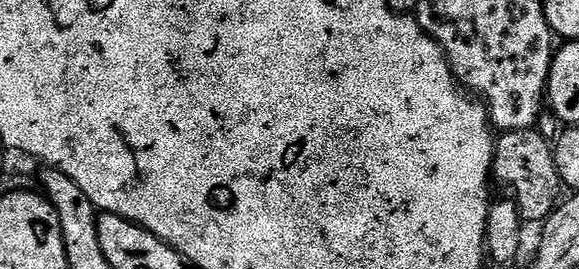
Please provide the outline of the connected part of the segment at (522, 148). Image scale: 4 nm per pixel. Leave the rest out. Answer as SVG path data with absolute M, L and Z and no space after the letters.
M536 128L500 132L495 143L495 158L491 164L491 171L494 180L500 181L511 192L508 193L510 200L519 208L524 222L542 223L557 207L561 182L557 175L555 150L552 142L542 137Z

